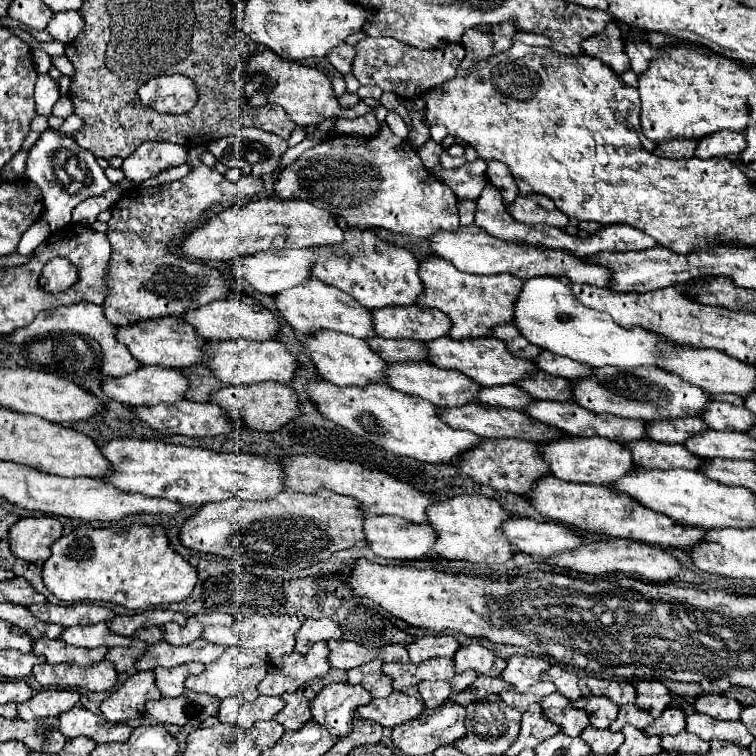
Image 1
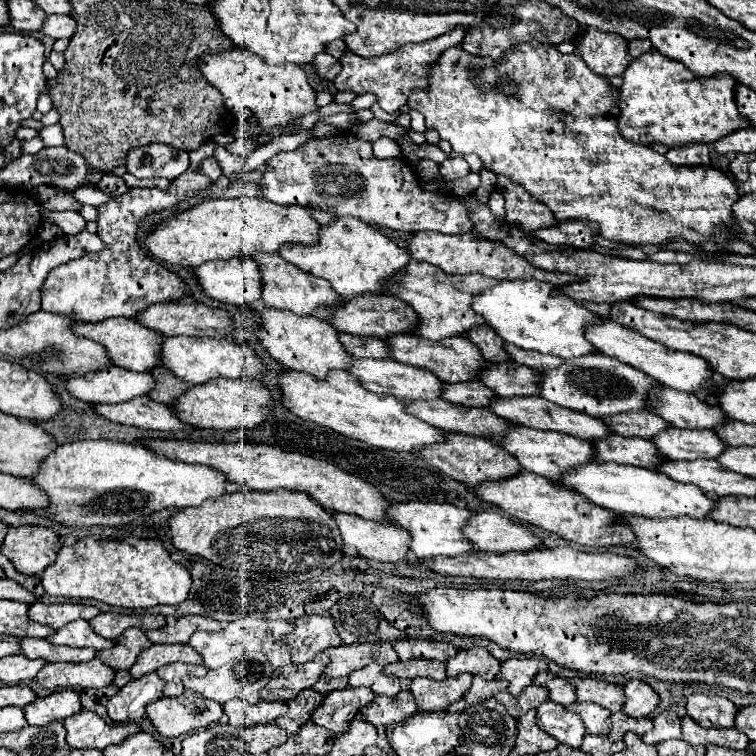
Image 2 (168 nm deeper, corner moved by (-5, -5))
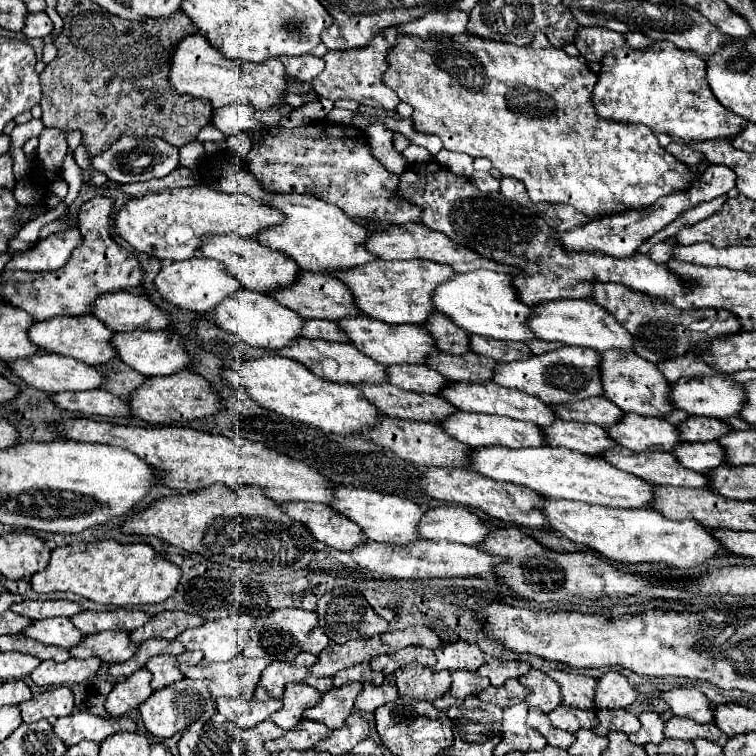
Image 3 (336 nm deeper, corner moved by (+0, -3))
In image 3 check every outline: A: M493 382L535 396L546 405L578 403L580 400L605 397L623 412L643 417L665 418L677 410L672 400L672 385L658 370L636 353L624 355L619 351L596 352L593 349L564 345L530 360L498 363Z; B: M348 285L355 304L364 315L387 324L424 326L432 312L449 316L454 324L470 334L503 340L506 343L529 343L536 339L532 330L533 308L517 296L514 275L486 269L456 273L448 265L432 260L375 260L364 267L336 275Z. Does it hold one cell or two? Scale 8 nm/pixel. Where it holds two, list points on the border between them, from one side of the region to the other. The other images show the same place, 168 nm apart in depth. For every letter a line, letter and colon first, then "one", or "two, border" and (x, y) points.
A: two, border (600, 352), (600, 372), (603, 379), (604, 396)
B: two, border (456, 273), (434, 289), (431, 299), (436, 310)

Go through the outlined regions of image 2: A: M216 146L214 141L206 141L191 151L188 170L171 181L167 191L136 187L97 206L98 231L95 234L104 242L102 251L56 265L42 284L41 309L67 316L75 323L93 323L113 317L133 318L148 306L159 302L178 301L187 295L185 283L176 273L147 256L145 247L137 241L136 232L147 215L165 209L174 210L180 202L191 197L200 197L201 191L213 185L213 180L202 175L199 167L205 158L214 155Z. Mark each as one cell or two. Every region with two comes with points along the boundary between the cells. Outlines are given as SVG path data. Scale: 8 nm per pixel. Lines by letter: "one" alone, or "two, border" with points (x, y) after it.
A: one

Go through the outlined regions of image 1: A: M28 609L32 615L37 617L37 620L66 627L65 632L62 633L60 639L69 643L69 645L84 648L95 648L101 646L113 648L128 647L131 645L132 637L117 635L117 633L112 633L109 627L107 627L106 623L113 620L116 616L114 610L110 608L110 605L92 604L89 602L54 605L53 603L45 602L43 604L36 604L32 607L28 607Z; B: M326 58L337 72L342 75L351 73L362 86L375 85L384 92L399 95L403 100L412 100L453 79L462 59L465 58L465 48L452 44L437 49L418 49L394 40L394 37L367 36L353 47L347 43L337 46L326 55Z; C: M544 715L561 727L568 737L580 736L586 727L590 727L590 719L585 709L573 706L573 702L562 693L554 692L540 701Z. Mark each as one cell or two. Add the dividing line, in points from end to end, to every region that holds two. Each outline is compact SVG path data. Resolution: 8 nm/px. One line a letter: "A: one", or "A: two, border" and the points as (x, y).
A: two, border (105, 624), (103, 622), (83, 625), (76, 624), (66, 628)
B: two, border (354, 46), (356, 53), (353, 56), (352, 66), (349, 69), (350, 72)
C: one

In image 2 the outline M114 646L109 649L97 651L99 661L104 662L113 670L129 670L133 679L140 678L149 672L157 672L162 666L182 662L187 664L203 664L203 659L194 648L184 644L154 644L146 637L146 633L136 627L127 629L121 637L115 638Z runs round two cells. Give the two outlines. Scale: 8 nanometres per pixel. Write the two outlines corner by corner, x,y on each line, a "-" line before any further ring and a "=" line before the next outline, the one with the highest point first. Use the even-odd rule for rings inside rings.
133,627
115,638
114,644
112,648
97,651
97,657
118,671
130,670
140,653
152,646
152,641
146,637
145,631
=
154,644
140,653
130,668
133,679
140,678
149,672
157,672
162,666
182,662
187,664
203,664
203,659
194,648
184,644

